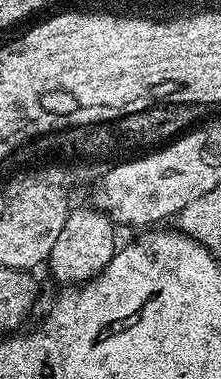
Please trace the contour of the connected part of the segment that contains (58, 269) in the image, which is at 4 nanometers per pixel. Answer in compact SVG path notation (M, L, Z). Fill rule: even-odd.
M74 207L52 247L47 261L49 272L61 286L80 286L97 277L117 253L118 229L112 219L100 207ZM117 231L117 232L116 232Z

